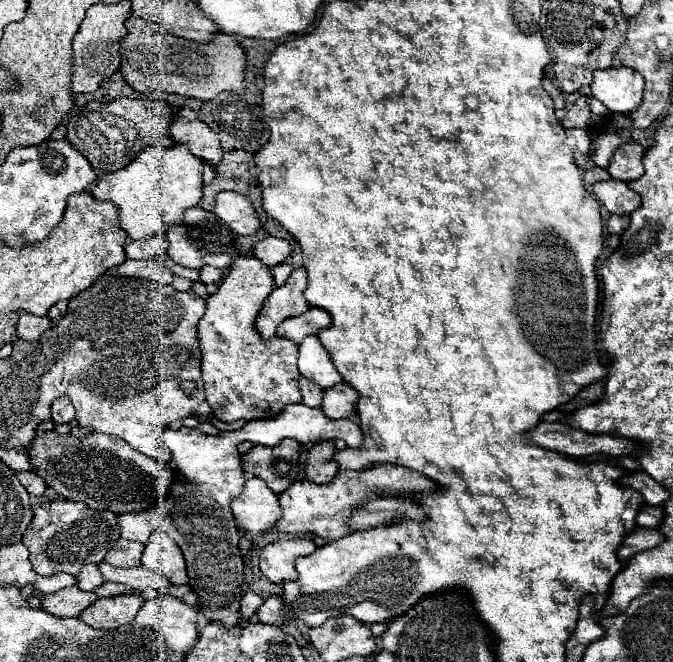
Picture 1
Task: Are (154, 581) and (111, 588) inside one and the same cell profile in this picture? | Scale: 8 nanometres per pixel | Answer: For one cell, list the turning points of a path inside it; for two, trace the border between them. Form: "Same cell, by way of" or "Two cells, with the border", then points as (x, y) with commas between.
Two cells, with the border (105, 581), (125, 584), (129, 587), (135, 588), (136, 590), (143, 592)

